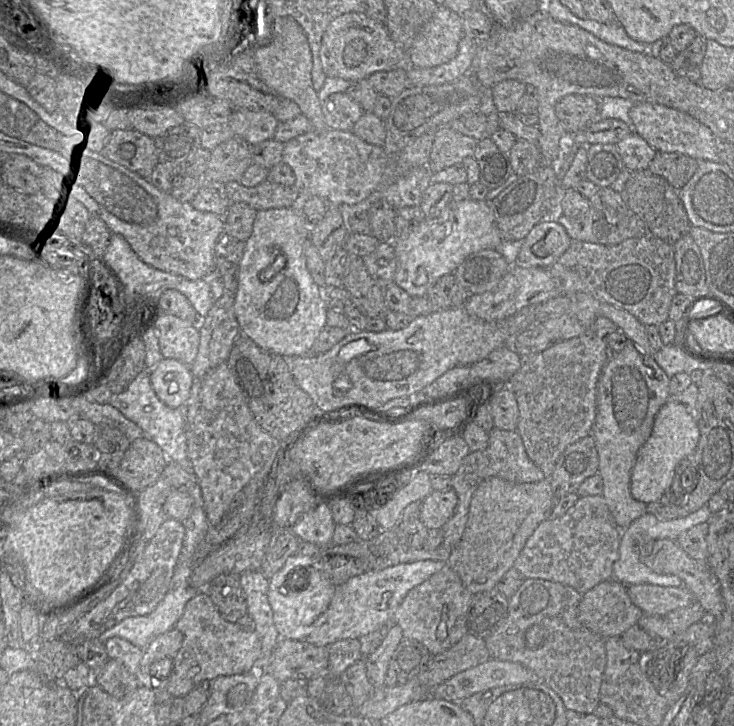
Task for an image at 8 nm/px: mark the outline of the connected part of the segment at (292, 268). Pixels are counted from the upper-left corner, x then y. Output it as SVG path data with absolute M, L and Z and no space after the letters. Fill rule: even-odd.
M299 205L258 210L238 264L234 313L240 334L283 358L307 354L326 326L326 296L315 283L304 256L304 242L308 238L310 225Z

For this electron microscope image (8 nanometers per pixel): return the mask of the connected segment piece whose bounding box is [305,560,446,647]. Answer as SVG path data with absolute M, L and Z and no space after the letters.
M435 560L401 563L350 578L336 586L329 607L310 626L305 641L327 647L339 640L359 639L383 625L395 623L395 614L407 593L440 571L445 564L446 562Z

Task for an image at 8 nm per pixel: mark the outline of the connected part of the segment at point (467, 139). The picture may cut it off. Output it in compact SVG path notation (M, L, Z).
M440 128L435 135L428 167L432 173L447 167L462 163L466 157L473 157L478 141L473 137L463 135L450 128Z

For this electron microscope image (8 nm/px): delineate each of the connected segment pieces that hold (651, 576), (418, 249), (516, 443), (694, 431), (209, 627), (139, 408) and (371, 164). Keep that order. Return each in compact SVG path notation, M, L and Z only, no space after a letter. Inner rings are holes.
M705 505L685 517L672 520L660 520L651 513L645 513L637 518L628 527L621 530L620 552L618 559L613 564L613 578L624 585L648 583L659 586L683 586L683 581L676 575L654 572L642 561L642 557L647 556L649 541L657 539L677 540L686 530L698 524L707 523L711 515L712 513Z
M453 199L438 217L425 218L411 229L407 237L396 237L392 241L397 257L394 282L411 297L426 296L441 276L454 273L470 254L495 249L502 241L487 200Z
M493 428L489 433L488 446L483 450L470 452L452 476L452 489L458 497L458 504L452 517L442 526L442 546L453 549L464 533L470 502L478 485L489 477L498 477L511 483L534 483L545 479L544 473L528 457L518 432Z
M667 401L655 417L650 436L637 451L630 482L632 497L646 504L659 501L672 484L677 464L695 451L699 437L696 413L681 403Z
M199 591L188 601L174 628L183 634L183 642L173 660L166 687L174 698L185 697L202 682L219 676L255 672L261 662L261 641L257 633L244 632L236 623L226 621L204 591Z
M143 370L120 394L113 394L109 404L118 409L128 420L137 424L148 437L164 452L168 462L175 462L188 473L194 474L194 468L187 456L186 434L184 431L185 408L170 408L156 395L150 382L149 371Z
M330 130L323 132L311 131L299 135L284 143L282 161L294 172L294 189L298 192L300 202L303 197L320 196L332 204L356 204L366 199L380 184L390 155L374 144L367 143L351 131Z

